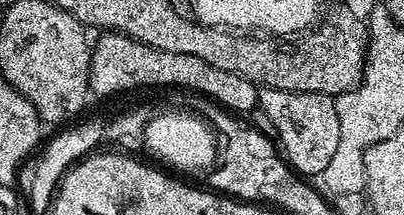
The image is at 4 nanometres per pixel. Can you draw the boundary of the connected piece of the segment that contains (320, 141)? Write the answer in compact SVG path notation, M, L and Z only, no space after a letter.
M264 88L258 93L258 107L276 126L277 143L293 171L316 178L328 166L340 143L340 118L336 118L335 97Z

